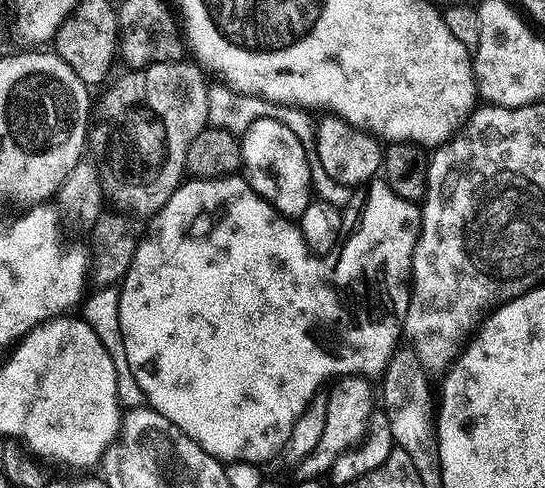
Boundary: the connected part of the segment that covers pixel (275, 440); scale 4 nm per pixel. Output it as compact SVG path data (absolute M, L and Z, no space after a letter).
M243 177L230 178L192 178L180 183L179 188L166 200L166 204L157 214L151 215L148 231L143 231L142 237L136 243L134 260L130 268L124 274L120 291L120 324L122 326L122 340L126 344L126 360L130 360L130 372L134 372L134 380L138 380L138 388L142 388L147 405L157 410L170 424L174 424L190 440L197 442L210 456L220 459L227 464L229 462L255 462L265 464L272 457L281 453L286 445L287 438L294 428L295 421L302 416L304 407L311 404L316 394L321 393L324 381L335 379L337 376L358 374L361 376L379 375L384 369L384 363L388 361L393 350L396 349L401 339L404 328L404 317L408 311L408 299L410 297L410 275L412 273L411 246L388 246L388 234L376 234L376 214L364 214L364 226L360 226L360 234L356 238L343 239L338 253L335 255L336 267L332 270L331 281L336 287L337 294L344 303L342 309L346 316L350 316L352 330L344 330L344 334L352 334L352 342L344 342L340 338L340 346L336 342L328 342L328 330L324 334L312 334L312 338L304 338L308 346L312 346L312 370L304 366L304 370L296 370L300 374L300 382L292 382L292 366L294 362L304 362L302 358L284 358L284 332L292 330L292 326L302 328L324 328L324 326L306 326L306 322L312 318L312 290L314 280L318 277L316 270L317 255L312 253L309 246L304 245L304 237L299 225L295 221L288 221L288 242L276 242L276 230L274 224L282 215L274 209L268 201L258 192L252 190L251 184Z

